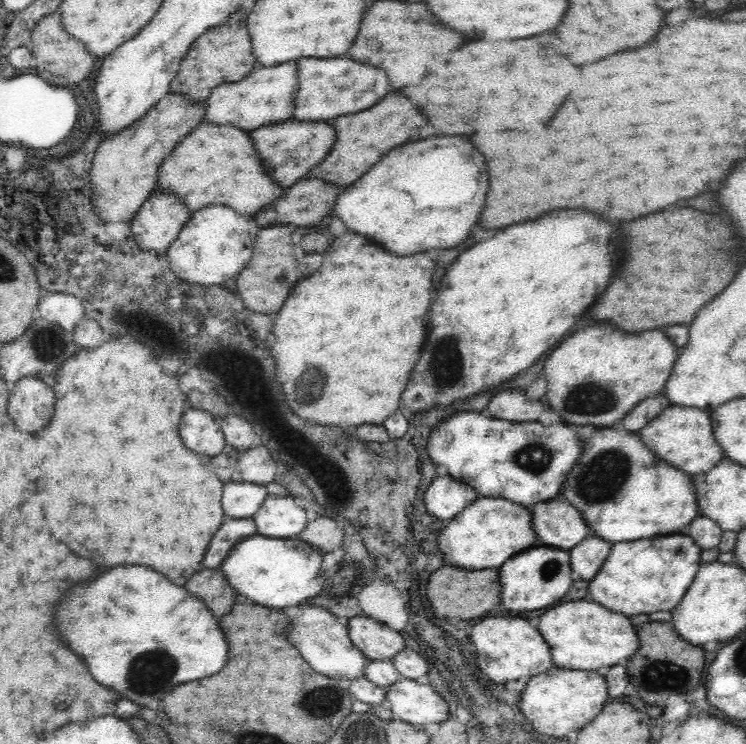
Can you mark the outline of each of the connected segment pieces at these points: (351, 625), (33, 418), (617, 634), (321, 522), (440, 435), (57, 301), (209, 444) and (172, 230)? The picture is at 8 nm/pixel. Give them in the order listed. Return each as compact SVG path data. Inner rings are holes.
M352 616L346 626L354 647L370 661L390 661L404 648L400 633L375 618Z
M32 376L22 378L10 392L8 412L18 430L38 432L54 414L54 392Z
M588 598L565 602L542 614L537 626L550 645L556 668L579 671L600 671L629 659L639 647L636 626L630 617L611 611Z
M318 516L316 520L307 522L307 526L300 532L300 539L328 554L343 546L344 530L338 526L336 520L328 516Z
M462 412L438 424L426 448L435 466L445 466L448 476L470 484L478 496L503 498L529 508L559 498L562 484L584 455L584 441L568 424L515 423L474 412Z
M52 292L50 296L39 300L36 315L46 322L57 324L60 328L72 333L76 324L82 320L85 310L82 302L72 294L60 294Z
M190 408L180 422L180 436L186 448L204 456L218 456L226 446L225 434L218 423L218 416L202 409Z
M155 189L132 219L135 243L146 253L167 254L168 246L176 240L190 216L181 200Z

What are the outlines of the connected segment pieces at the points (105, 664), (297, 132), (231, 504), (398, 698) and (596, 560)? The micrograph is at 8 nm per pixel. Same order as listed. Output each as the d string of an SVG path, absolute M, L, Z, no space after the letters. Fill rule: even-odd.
M116 566L92 582L70 590L58 610L58 626L64 640L84 658L96 681L155 711L162 697L174 686L212 676L226 666L228 648L218 622L206 603L146 566Z
M292 118L248 132L250 140L254 140L258 156L262 156L260 159L264 164L265 172L269 173L270 178L278 186L287 189L301 178L308 177L310 169L321 163L329 154L334 144L334 130L324 122L310 124L310 121L300 122Z
M231 481L224 486L222 506L230 519L253 518L268 496L267 486Z
M400 676L394 684L386 687L386 700L390 702L394 715L419 728L448 720L446 699L426 681Z
M594 534L586 535L582 542L578 542L574 548L568 550L571 572L576 578L592 580L596 576L598 568L602 568L610 548L612 548L611 542L600 539Z

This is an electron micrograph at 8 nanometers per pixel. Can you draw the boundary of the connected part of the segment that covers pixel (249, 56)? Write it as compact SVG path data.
M239 8L217 27L206 30L190 46L190 54L182 59L177 75L170 83L170 92L183 94L193 102L206 102L213 88L219 84L238 82L256 68L252 44L246 26L246 10Z

